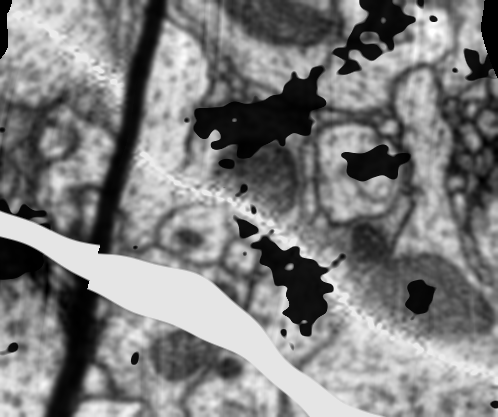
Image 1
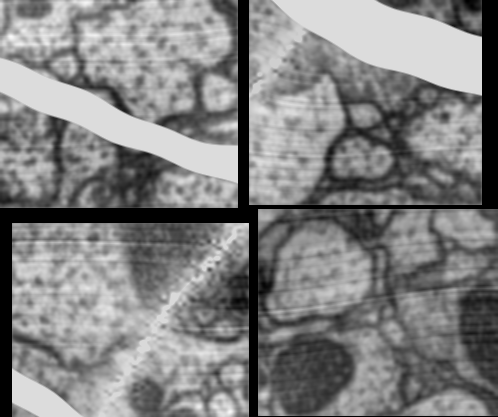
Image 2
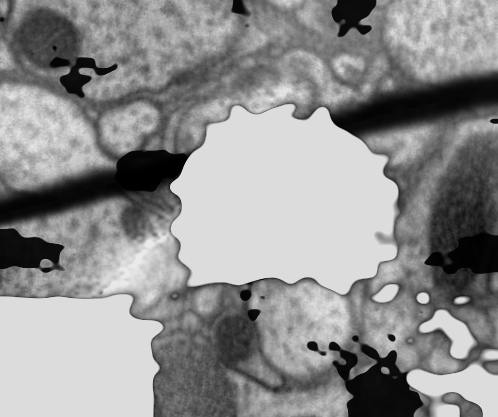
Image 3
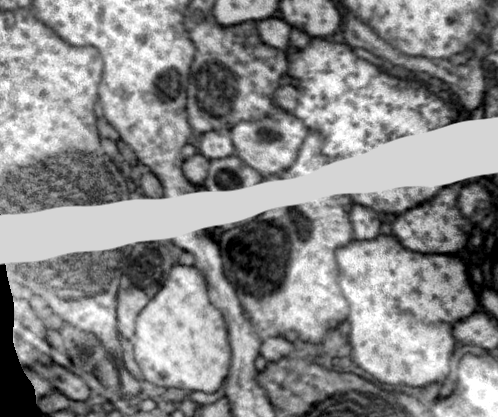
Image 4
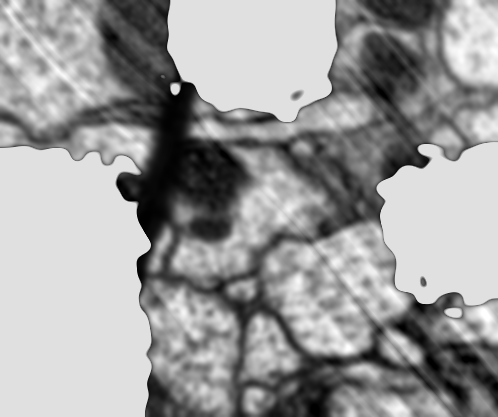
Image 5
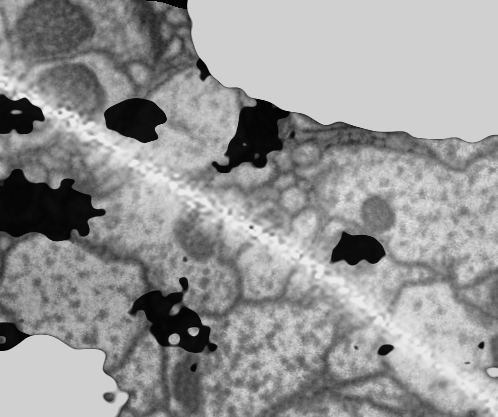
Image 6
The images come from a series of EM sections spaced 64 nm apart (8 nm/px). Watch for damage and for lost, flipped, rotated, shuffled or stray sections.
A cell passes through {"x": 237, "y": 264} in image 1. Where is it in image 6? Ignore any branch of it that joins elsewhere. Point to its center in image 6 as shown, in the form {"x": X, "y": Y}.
{"x": 303, "y": 229}

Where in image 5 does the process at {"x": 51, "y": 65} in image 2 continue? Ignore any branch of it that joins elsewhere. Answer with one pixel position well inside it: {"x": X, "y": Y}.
{"x": 243, "y": 290}

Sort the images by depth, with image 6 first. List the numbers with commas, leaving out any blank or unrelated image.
6, 5, 4, 2, 3, 1

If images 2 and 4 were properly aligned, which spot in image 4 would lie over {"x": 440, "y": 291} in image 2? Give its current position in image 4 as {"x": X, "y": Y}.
{"x": 273, "y": 408}

